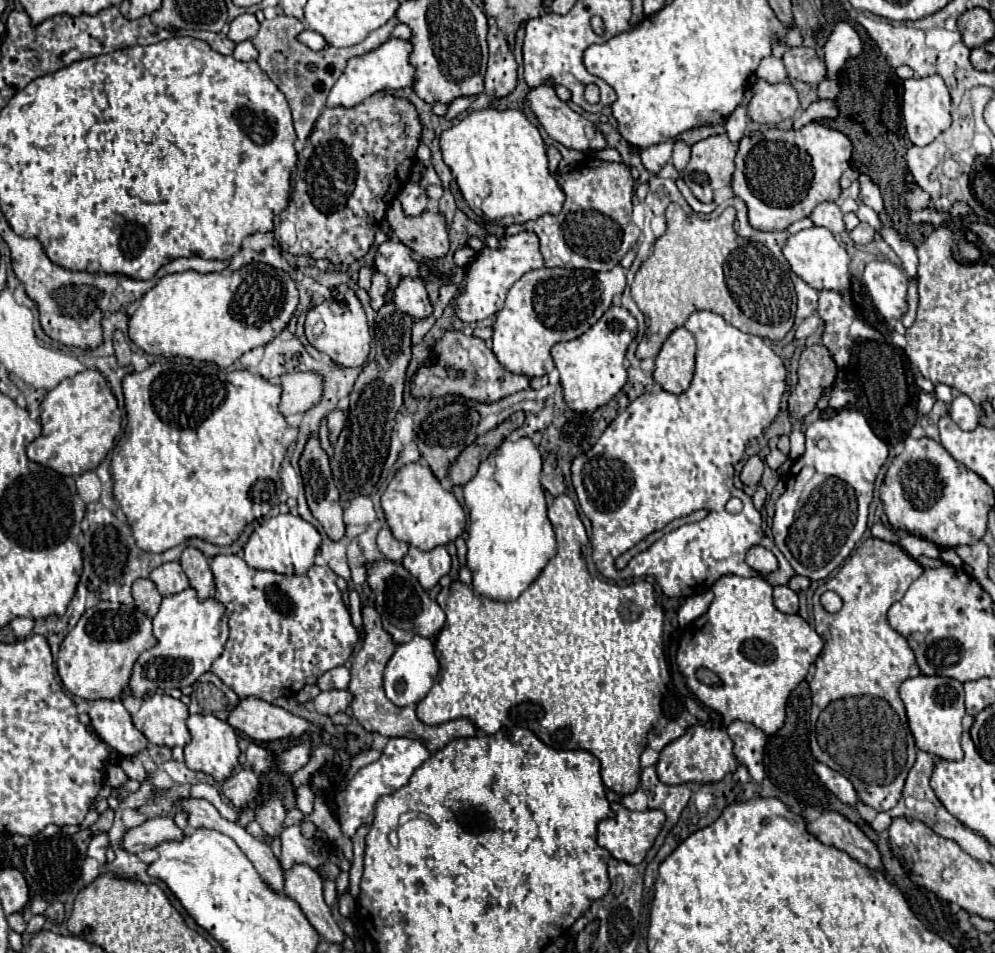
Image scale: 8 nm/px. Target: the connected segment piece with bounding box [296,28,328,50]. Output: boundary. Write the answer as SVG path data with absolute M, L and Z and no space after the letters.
M310 28L302 30L296 38L298 38L298 42L306 44L306 46L308 46L308 48L312 48L312 50L320 50L320 48L328 46L328 44L326 44L326 40L324 40L320 34L316 34L314 30L310 30Z

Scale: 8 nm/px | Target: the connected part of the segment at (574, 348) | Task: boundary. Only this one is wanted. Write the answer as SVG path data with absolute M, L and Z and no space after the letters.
M612 306L588 332L570 342L560 342L552 348L554 364L560 372L564 402L574 412L594 412L608 404L626 384L624 356L628 344L636 336L636 320L622 306Z

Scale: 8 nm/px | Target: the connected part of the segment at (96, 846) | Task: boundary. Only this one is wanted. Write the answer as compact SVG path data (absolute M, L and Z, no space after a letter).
M96 834L92 836L90 844L88 844L88 856L98 860L100 864L106 864L106 848L108 848L110 840L108 840L108 834Z

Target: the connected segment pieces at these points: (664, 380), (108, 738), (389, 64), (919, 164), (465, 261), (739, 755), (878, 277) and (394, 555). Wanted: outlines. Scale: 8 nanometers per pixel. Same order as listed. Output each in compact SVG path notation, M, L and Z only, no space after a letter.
M676 328L656 356L656 368L652 374L654 382L658 382L666 392L682 394L692 382L694 354L694 336L686 328Z
M92 700L88 716L96 734L120 754L134 756L144 750L146 738L140 730L136 730L130 714L120 700Z
M390 38L380 48L372 50L372 52L368 52L364 56L352 58L348 62L344 74L338 78L338 82L330 90L326 106L344 106L344 108L350 108L350 106L360 104L364 98L372 96L378 90L386 90L386 88L398 90L398 88L412 86L412 82L414 82L414 68L408 62L410 52L412 52L412 44L410 42L404 42L404 40L398 40L398 38Z
M932 142L924 148L920 146L910 146L906 152L906 164L910 168L910 172L914 174L914 180L932 196L936 198L940 194L940 184L938 182L930 182L928 174L938 166L940 158L944 158L946 146L942 142Z
M462 246L454 252L454 262L458 268L466 268L474 258L476 258L476 250L472 250L470 246Z
M732 722L728 728L728 734L734 742L734 756L738 762L746 764L750 776L756 782L762 782L764 778L764 766L762 766L762 758L764 758L764 746L766 746L766 734L762 730L758 730L754 724L748 722Z
M892 262L866 264L862 284L868 288L872 302L886 320L900 320L908 308L908 280L904 272Z
M384 526L384 528L378 532L378 550L384 554L386 560L402 562L402 558L404 558L406 552L408 552L408 544L396 540L396 538L392 536L390 528Z

